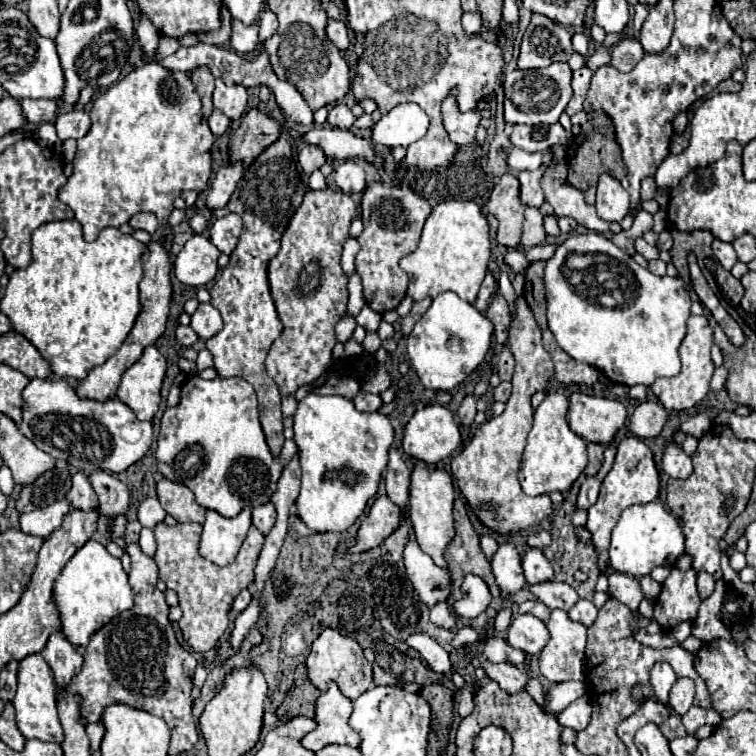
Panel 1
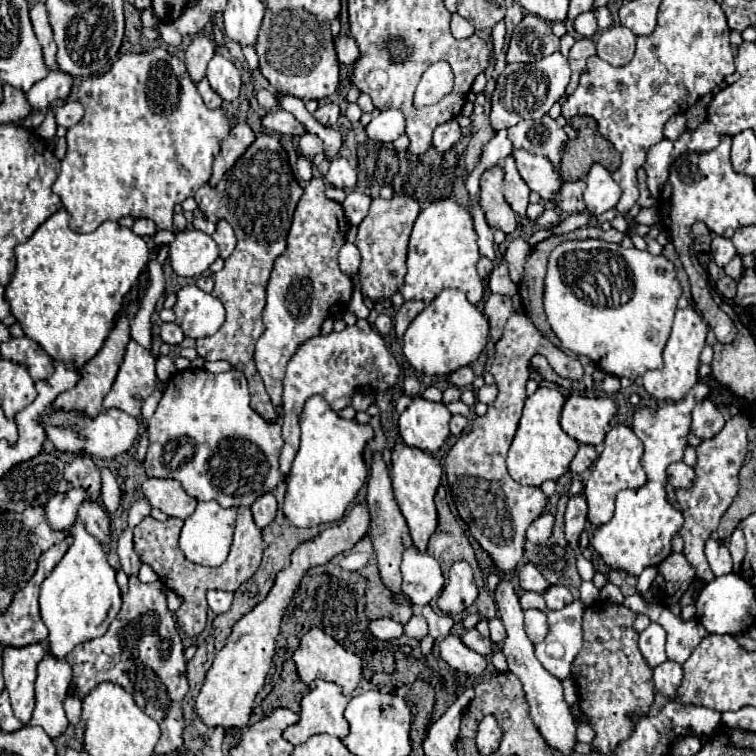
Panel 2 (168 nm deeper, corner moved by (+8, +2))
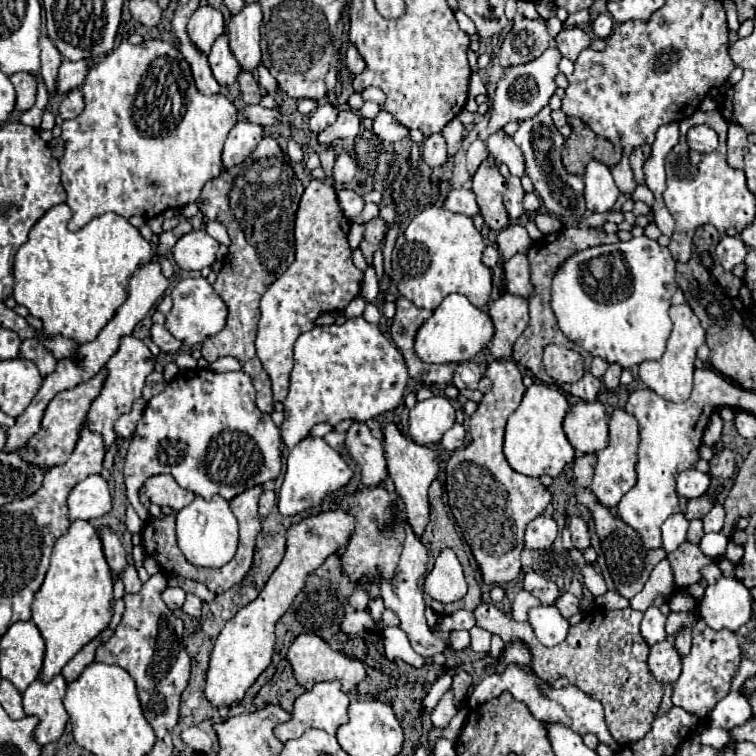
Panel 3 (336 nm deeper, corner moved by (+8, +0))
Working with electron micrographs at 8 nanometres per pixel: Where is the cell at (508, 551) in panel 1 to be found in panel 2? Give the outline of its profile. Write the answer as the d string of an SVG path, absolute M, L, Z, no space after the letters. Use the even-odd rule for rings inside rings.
M500 579L498 587L494 591L494 599L496 599L498 611L500 611L500 619L506 627L506 639L502 643L502 653L508 661L510 671L520 679L520 683L524 687L526 701L530 705L530 717L552 749L558 749L558 751L570 755L574 751L576 737L574 737L574 721L572 721L572 715L570 715L570 707L564 701L562 683L554 675L546 673L546 669L542 669L540 661L534 657L534 643L524 633L524 623L522 623L524 613L520 609L518 595L516 595L516 591L514 591L514 587L508 579Z

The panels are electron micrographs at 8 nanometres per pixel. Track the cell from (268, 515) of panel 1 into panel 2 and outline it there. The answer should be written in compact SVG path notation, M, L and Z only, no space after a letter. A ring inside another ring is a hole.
M266 493L264 497L260 497L258 501L254 501L254 505L250 507L254 523L264 529L266 525L270 525L276 517L276 499L272 493Z

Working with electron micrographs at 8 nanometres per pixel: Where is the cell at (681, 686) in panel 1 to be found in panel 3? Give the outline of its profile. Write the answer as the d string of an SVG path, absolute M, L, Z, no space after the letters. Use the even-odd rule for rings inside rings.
M664 639L650 647L648 667L650 667L652 675L664 685L674 683L678 679L682 663L680 663L680 655L670 639Z

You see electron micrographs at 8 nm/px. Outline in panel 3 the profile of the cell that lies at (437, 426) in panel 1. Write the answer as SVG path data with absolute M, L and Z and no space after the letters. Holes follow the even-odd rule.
M434 395L416 403L410 411L410 437L422 445L440 443L442 435L456 423L456 409L444 395Z

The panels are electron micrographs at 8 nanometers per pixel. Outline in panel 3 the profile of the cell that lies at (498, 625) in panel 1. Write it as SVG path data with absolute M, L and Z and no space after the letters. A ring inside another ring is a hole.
M472 627L470 629L470 649L474 653L480 653L480 655L488 655L490 651L490 633L488 631L482 631L480 627Z

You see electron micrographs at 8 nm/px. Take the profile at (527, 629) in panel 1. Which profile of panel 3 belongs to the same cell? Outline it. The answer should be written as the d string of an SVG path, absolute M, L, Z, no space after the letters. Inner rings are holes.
M540 605L530 609L530 619L528 623L532 625L536 639L546 645L554 647L566 639L568 633L568 619L562 617L562 613L554 605Z

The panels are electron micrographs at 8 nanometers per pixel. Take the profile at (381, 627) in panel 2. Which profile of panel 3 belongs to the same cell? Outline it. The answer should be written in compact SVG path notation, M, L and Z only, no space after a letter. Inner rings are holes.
M352 611L352 613L346 613L340 621L340 629L348 635L358 635L366 629L376 629L376 623L374 619L370 617L370 613L358 613L358 611Z

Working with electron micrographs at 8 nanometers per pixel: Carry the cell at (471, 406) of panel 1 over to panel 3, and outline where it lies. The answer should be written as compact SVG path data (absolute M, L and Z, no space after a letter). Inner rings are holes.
M456 423L450 431L444 433L444 437L442 437L442 441L440 441L442 449L444 449L444 451L456 451L456 449L460 449L460 447L464 445L464 435L466 435L464 427L462 427L460 423Z

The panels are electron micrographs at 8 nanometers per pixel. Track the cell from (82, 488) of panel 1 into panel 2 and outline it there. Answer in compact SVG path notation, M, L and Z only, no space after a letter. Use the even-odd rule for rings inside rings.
M84 501L78 507L78 521L82 521L84 527L86 527L86 531L90 535L94 535L100 543L108 543L110 541L108 513L104 513L104 509L98 503Z

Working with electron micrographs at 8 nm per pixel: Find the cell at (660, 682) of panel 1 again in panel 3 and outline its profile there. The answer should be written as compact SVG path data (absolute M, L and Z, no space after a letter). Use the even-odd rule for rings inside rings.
M648 607L644 611L644 619L642 619L640 629L642 629L642 635L648 645L654 645L654 643L668 637L664 631L664 623L666 623L666 617L660 613L658 607Z

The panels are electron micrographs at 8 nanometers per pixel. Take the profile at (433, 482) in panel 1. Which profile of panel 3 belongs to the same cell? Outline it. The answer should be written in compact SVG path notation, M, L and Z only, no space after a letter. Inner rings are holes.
M388 423L384 427L384 453L386 453L386 467L390 473L390 479L396 487L396 493L400 495L404 503L404 515L410 523L412 531L420 537L424 533L424 527L430 521L430 505L428 505L428 487L438 475L438 459L436 453L430 447L418 445L412 439L404 437L394 423Z

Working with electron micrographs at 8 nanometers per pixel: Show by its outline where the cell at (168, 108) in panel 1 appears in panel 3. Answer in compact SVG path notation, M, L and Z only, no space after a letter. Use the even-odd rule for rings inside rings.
M150 39L132 45L122 41L88 71L82 95L86 101L84 111L62 123L64 155L60 157L60 171L68 193L66 203L72 209L70 231L78 231L94 217L110 211L126 219L132 215L150 219L168 207L184 207L198 199L208 179L216 179L224 171L222 147L238 121L238 111L226 95L208 97L196 89L190 65L172 43Z

